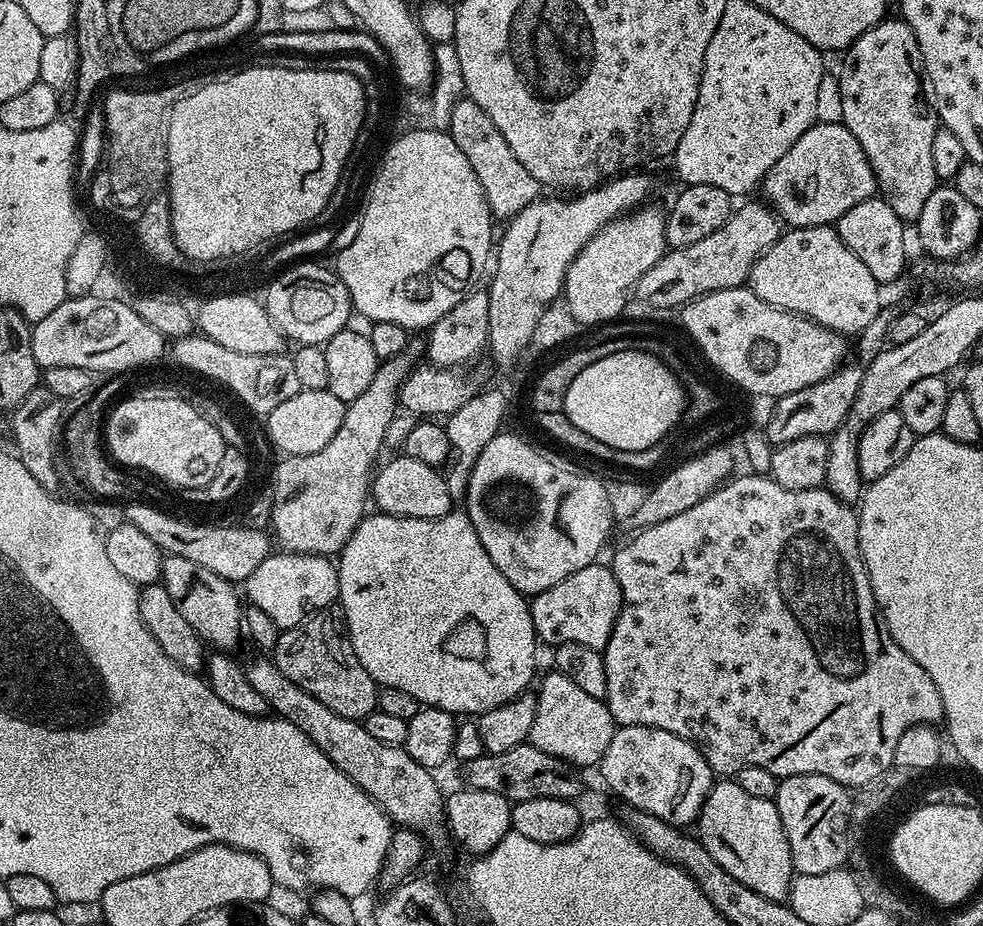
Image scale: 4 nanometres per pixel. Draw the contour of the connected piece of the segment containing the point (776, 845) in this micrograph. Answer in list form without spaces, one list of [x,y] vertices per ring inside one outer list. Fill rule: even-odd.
[[[720,778],[706,794],[706,802],[698,817],[700,844],[730,874],[738,878],[742,886],[750,886],[754,894],[781,902],[789,899],[794,869],[790,858],[790,842],[782,830],[782,818],[778,818],[775,800],[754,798],[746,794],[735,779]]]

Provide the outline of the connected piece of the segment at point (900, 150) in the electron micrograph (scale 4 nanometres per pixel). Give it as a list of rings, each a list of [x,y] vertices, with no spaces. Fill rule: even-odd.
[[[885,18],[862,34],[843,53],[838,79],[842,90],[842,122],[858,138],[866,158],[876,175],[879,195],[905,222],[914,222],[926,206],[926,198],[938,187],[934,174],[932,147],[938,127],[936,109],[926,95],[926,77],[922,50],[914,38],[914,30],[902,18]]]

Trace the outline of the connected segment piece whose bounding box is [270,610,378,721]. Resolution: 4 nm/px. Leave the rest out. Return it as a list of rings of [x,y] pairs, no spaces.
[[[339,611],[313,612],[298,626],[283,629],[270,656],[290,682],[314,694],[314,698],[318,698],[322,706],[330,706],[334,714],[363,721],[365,716],[377,711],[378,685],[366,674],[362,662],[358,662],[358,654],[354,654],[354,646],[348,641],[348,625]]]

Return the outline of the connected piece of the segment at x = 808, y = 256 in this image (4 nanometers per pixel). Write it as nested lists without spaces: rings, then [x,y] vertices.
[[[823,224],[809,228],[793,228],[785,231],[754,262],[748,275],[747,287],[762,302],[796,312],[815,324],[826,326],[841,334],[858,334],[870,322],[882,306],[882,286],[866,270],[866,265],[842,242],[835,227]]]

